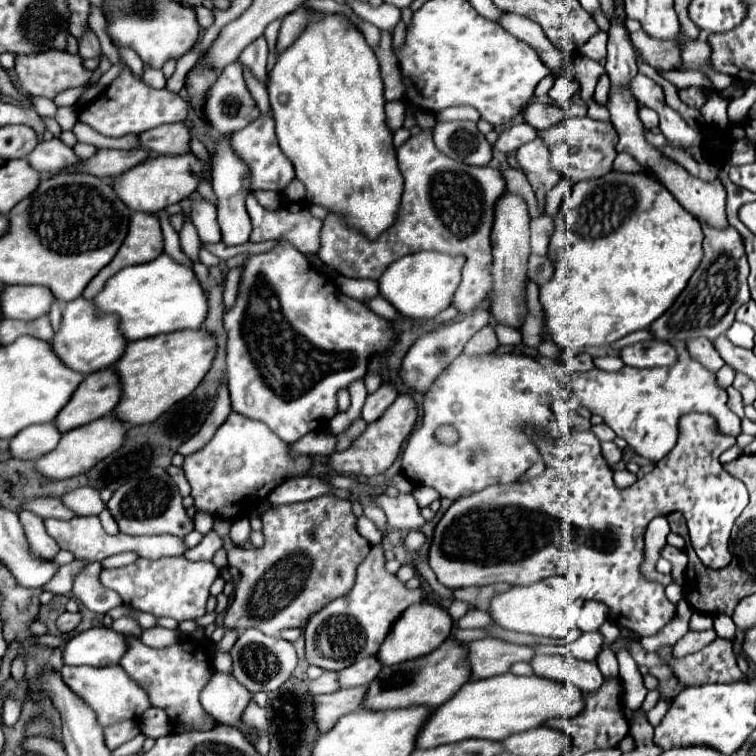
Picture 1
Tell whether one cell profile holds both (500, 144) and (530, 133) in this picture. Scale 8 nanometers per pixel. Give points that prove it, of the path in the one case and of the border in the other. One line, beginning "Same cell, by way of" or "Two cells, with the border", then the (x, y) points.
Same cell, by way of (511, 136)

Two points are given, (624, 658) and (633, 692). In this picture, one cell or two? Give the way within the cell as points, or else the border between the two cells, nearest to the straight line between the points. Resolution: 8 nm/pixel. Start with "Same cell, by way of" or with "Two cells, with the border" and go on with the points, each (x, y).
Same cell, by way of (632, 675)

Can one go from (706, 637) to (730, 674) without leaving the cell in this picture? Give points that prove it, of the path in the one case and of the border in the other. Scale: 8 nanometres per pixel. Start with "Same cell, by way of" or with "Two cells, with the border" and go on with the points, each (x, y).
Two cells, with the border (672, 646), (671, 655), (674, 658), (682, 659), (687, 655), (701, 651), (701, 649), (707, 647), (709, 643), (712, 643), (717, 638)

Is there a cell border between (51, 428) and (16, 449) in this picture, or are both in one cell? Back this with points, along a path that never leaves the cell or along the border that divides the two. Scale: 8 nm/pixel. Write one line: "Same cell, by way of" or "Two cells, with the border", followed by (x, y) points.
Same cell, by way of (33, 443)

